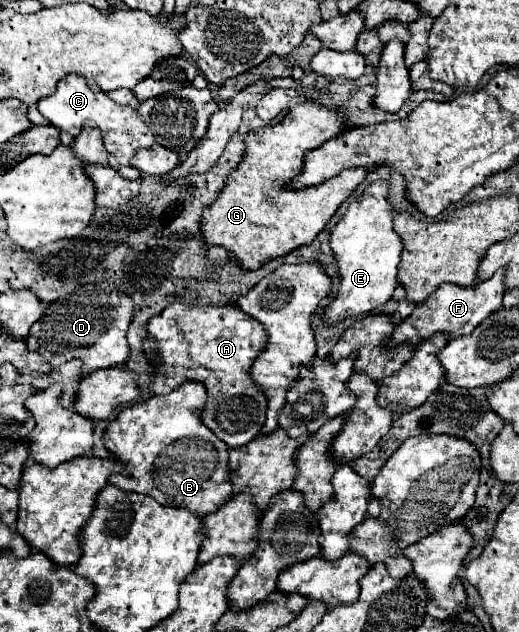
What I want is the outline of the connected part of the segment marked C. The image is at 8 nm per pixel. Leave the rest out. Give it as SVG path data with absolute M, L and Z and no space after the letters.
M70 74L64 80L60 80L56 92L38 102L38 110L44 118L52 122L52 126L70 132L72 136L76 136L82 130L84 122L94 122L102 132L106 150L122 166L130 164L134 152L138 152L140 148L150 148L154 144L154 136L150 134L146 122L142 122L142 116L138 114L136 108L116 104L104 90L98 90L98 86L92 80L86 80L76 74Z

